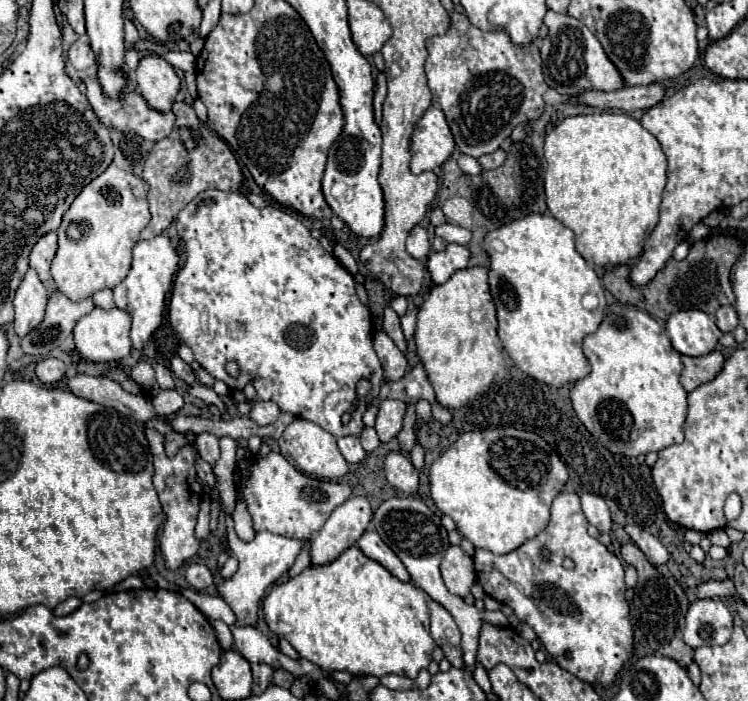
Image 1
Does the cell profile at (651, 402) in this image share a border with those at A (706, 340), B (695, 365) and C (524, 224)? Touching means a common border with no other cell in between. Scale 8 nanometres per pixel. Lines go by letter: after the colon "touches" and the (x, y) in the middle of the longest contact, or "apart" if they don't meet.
A: touches (670, 341)
B: touches (680, 376)
C: touches (584, 352)

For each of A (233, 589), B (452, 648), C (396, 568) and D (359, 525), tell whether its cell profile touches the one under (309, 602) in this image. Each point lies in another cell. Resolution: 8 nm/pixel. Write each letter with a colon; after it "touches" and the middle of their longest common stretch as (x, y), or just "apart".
A: touches (266, 593)
B: touches (429, 623)
C: touches (381, 564)
D: touches (335, 558)

